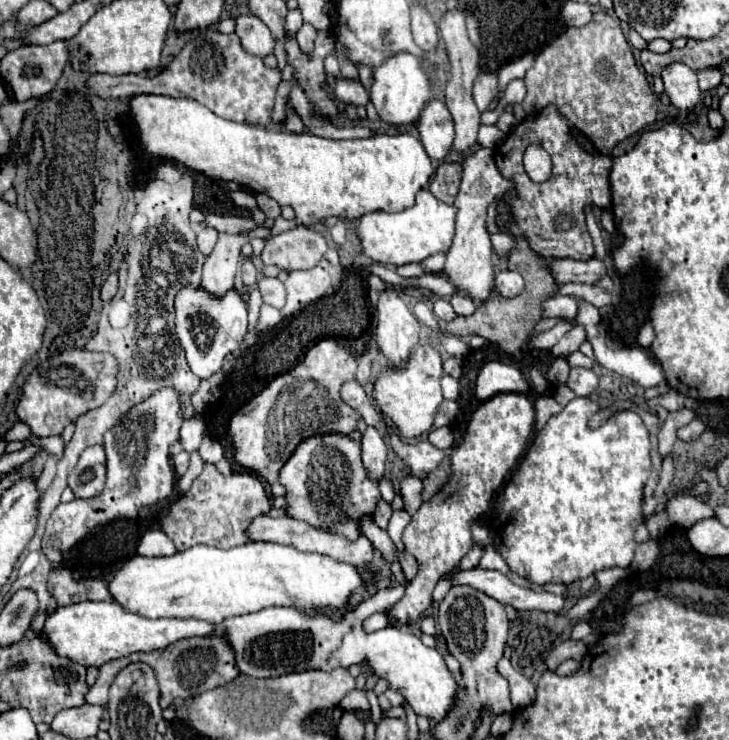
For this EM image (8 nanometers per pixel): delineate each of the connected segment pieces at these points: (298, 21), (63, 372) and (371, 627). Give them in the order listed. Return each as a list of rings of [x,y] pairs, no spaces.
[[[295,9],[295,11],[289,11],[287,13],[287,33],[297,33],[299,31],[299,27],[303,25],[303,17],[301,17],[301,11],[299,9]]]
[[[67,349],[41,363],[41,373],[35,369],[25,381],[23,395],[17,405],[17,417],[25,421],[33,435],[53,437],[77,421],[91,409],[101,407],[117,389],[119,365],[111,353],[91,353],[85,349]]]
[[[373,613],[371,617],[367,617],[363,621],[363,629],[365,631],[377,631],[381,629],[383,625],[389,625],[389,619],[383,619],[383,613]]]

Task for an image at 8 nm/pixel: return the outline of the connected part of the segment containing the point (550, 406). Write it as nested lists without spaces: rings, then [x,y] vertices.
[[[547,395],[537,397],[534,407],[536,412],[535,428],[538,432],[541,431],[541,427],[545,426],[551,415],[561,411],[561,405],[555,401],[554,397]]]

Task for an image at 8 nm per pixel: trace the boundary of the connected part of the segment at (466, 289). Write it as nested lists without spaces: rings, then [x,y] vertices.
[[[481,147],[477,153],[473,153],[471,157],[463,161],[463,181],[461,181],[459,195],[455,199],[455,207],[459,209],[457,231],[453,237],[453,245],[447,251],[447,261],[441,271],[441,277],[457,289],[457,295],[469,297],[477,305],[485,303],[495,289],[495,271],[491,263],[493,247],[491,247],[487,225],[485,225],[487,207],[493,199],[505,193],[513,193],[513,181],[501,177],[491,157],[491,149]]]

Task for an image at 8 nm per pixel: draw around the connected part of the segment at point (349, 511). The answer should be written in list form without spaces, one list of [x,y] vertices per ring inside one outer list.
[[[313,435],[303,439],[291,453],[291,459],[281,467],[279,481],[287,489],[285,509],[287,515],[323,527],[323,531],[357,539],[361,535],[361,519],[373,517],[381,501],[379,481],[369,479],[361,461],[361,443],[349,435]]]

